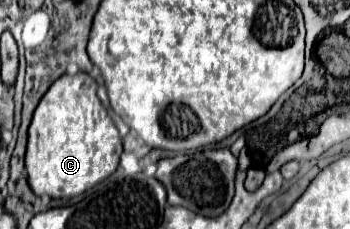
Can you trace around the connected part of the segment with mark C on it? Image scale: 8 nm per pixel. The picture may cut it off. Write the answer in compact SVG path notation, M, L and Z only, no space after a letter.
M87 73L63 75L39 101L29 125L25 153L31 189L49 197L75 197L107 179L119 165L121 137L97 97L97 83Z

